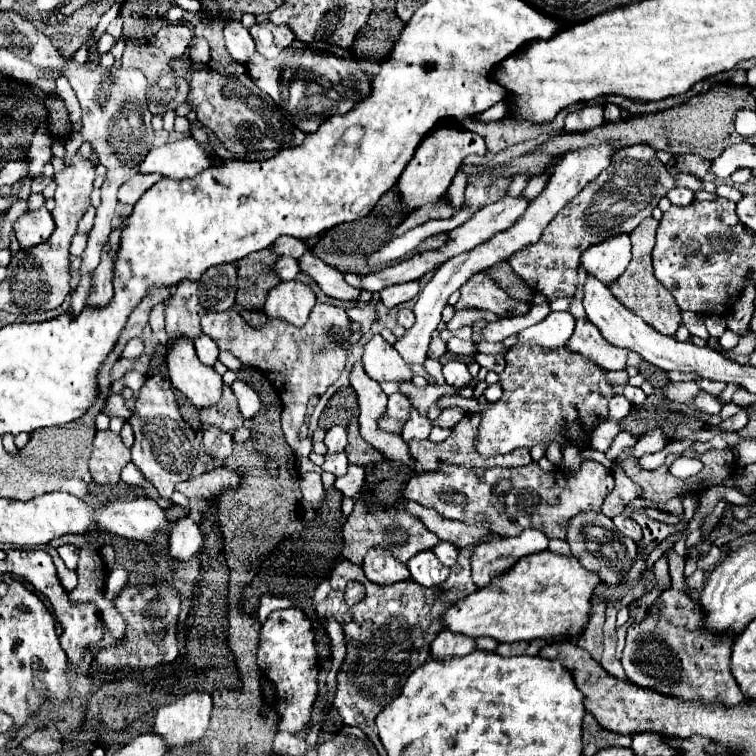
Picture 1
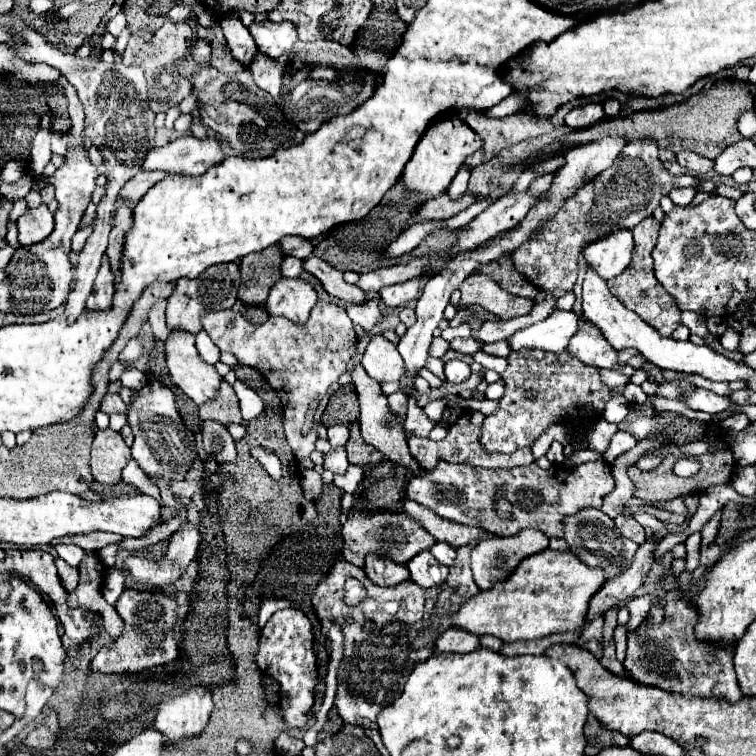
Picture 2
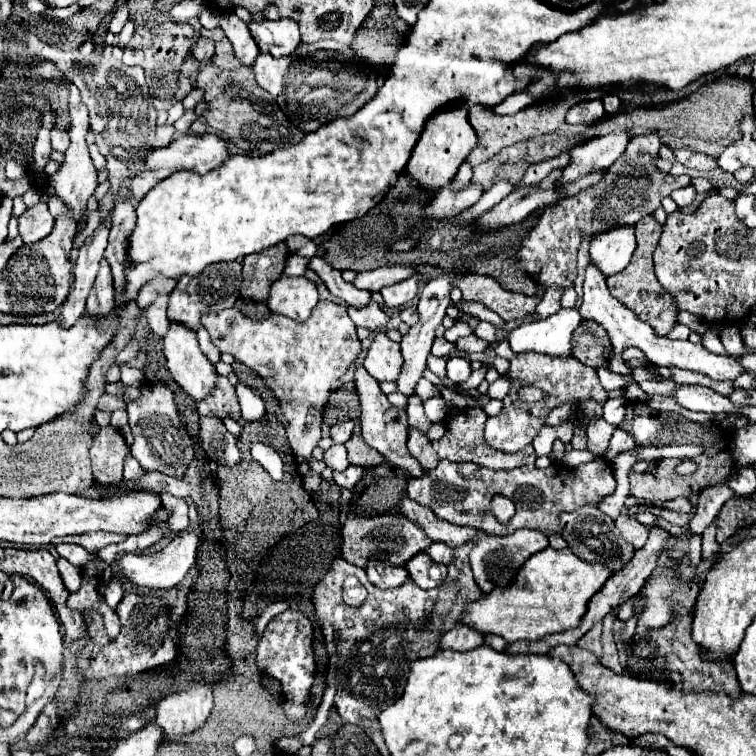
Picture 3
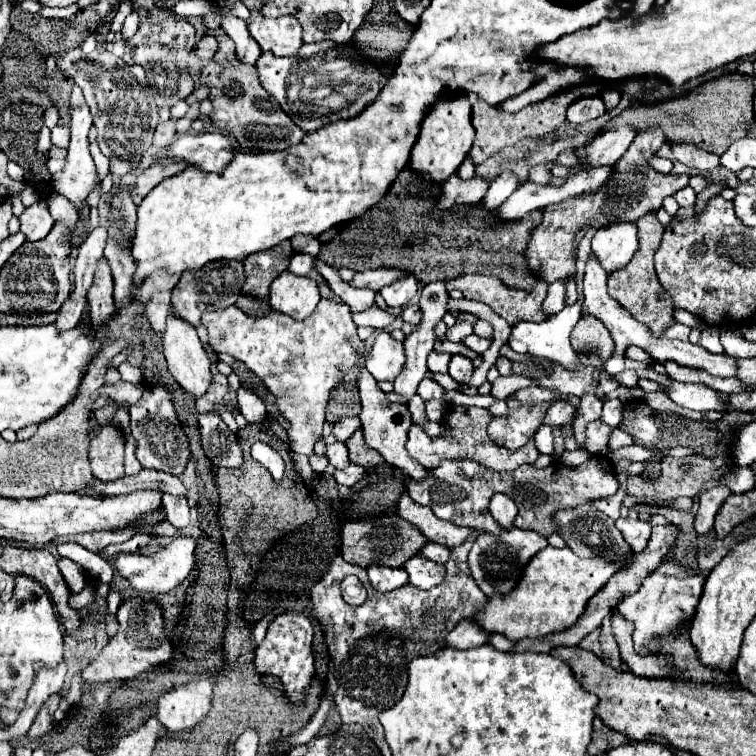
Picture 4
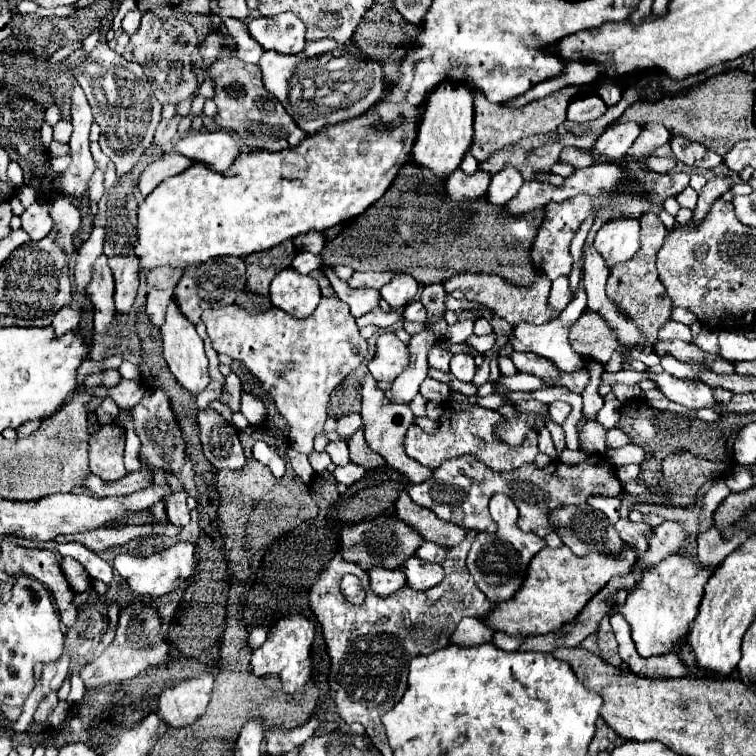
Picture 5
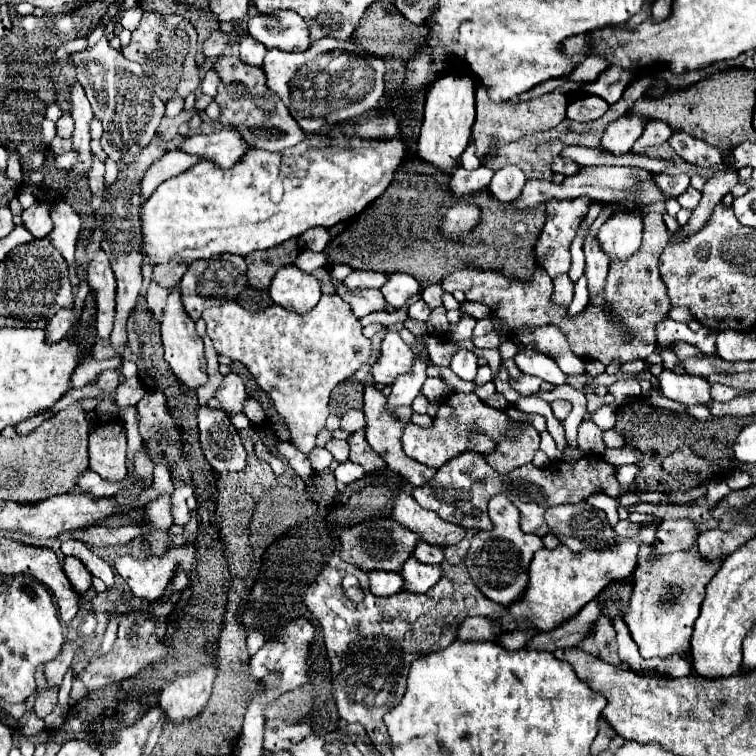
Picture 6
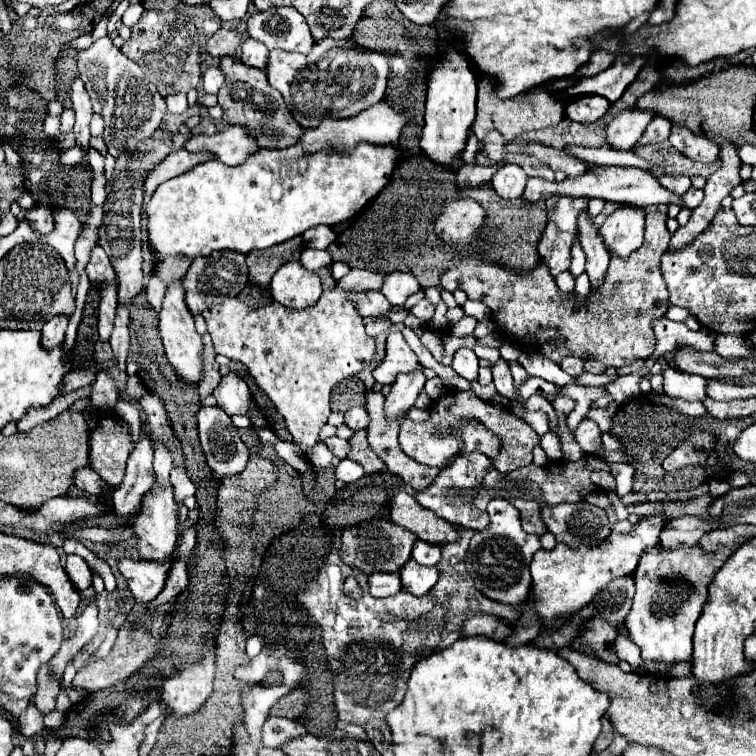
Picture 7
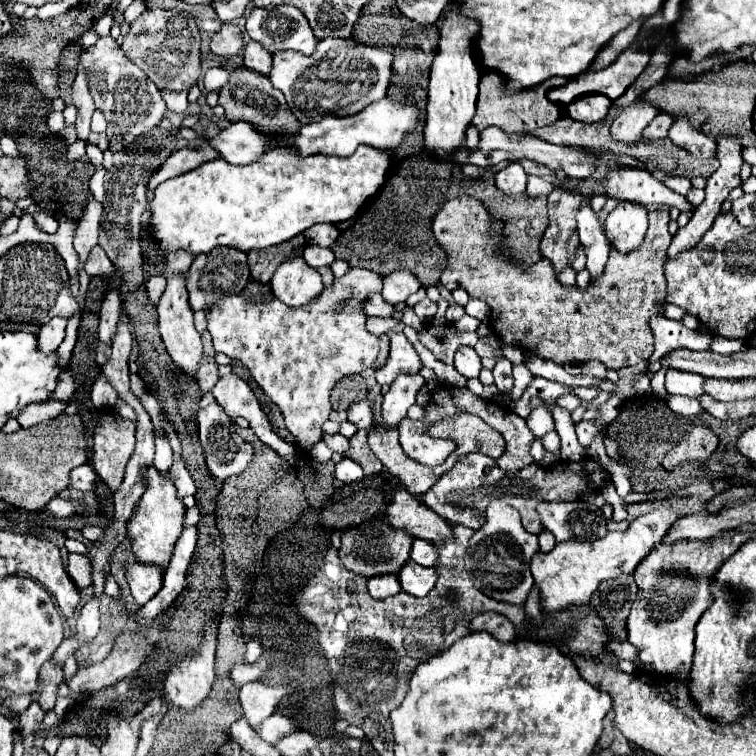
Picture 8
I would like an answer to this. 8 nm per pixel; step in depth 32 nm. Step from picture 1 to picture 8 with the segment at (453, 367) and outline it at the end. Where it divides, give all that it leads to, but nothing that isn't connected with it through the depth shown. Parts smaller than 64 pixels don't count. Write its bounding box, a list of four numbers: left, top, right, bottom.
[454,346,482,378]

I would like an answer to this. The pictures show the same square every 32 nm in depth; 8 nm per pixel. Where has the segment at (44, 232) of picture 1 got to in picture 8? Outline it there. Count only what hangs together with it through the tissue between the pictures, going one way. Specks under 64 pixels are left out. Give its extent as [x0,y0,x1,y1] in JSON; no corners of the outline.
[32,212,58,234]

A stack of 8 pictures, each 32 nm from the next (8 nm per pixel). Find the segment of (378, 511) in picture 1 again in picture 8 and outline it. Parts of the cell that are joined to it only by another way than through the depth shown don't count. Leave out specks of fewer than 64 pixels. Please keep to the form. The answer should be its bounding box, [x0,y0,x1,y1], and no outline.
[338,520,414,578]

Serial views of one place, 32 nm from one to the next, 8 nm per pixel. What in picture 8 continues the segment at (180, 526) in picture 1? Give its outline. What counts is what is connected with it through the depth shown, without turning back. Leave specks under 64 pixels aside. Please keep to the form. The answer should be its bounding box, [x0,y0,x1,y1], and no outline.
[126,562,164,606]

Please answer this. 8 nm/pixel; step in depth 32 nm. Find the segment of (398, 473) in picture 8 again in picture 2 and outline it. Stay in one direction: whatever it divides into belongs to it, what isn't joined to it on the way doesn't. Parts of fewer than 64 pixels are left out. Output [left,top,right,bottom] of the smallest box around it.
[352,364,420,474]

